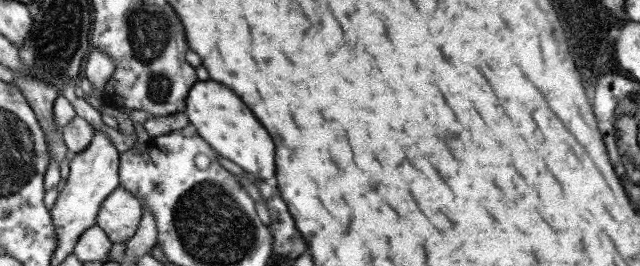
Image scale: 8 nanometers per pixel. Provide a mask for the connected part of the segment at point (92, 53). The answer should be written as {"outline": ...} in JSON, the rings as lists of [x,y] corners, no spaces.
{"outline":[[[94,47],[88,50],[88,54],[84,59],[82,67],[82,76],[90,81],[93,87],[93,94],[84,96],[86,102],[94,107],[96,111],[100,112],[102,105],[101,92],[105,86],[106,80],[112,76],[114,66],[110,65],[108,55],[104,51]]]}

